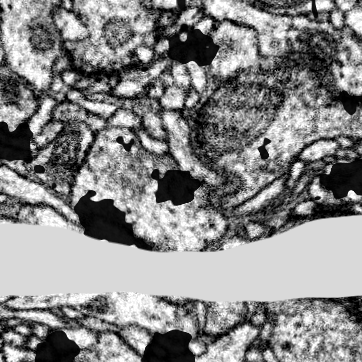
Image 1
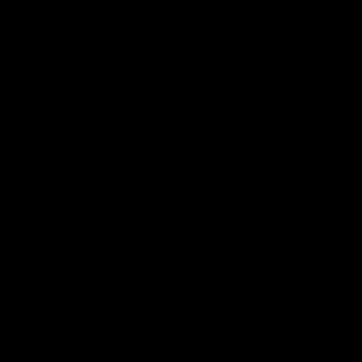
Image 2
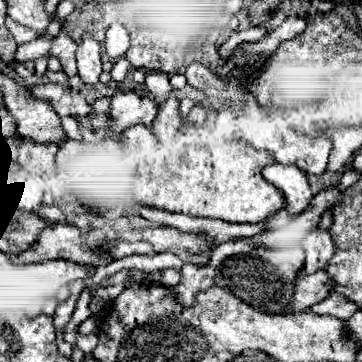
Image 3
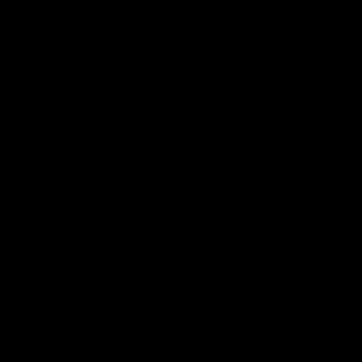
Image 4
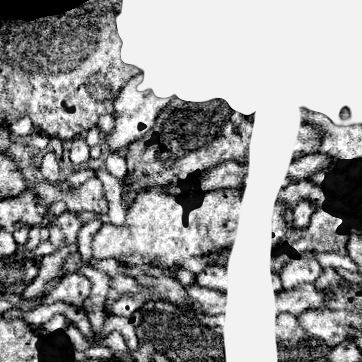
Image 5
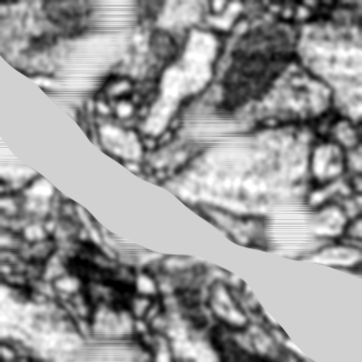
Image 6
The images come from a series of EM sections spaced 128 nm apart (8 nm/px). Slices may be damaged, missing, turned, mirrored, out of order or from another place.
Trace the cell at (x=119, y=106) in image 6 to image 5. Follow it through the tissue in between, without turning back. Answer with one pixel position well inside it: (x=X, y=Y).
(x=80, y=151)

